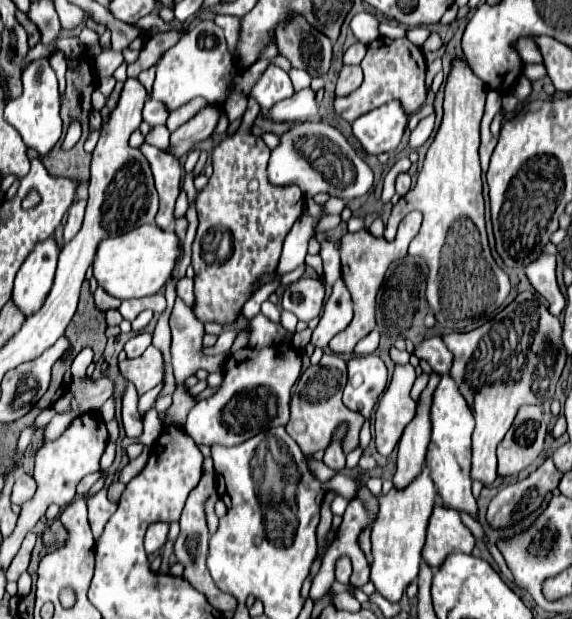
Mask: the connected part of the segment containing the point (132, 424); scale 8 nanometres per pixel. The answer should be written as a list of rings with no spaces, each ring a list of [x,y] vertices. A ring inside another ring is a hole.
[[[128,384],[126,394],[122,398],[122,424],[128,438],[138,438],[142,434],[142,414],[138,410],[138,392],[132,384]]]

